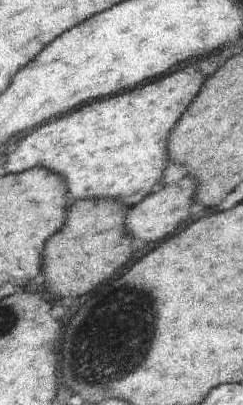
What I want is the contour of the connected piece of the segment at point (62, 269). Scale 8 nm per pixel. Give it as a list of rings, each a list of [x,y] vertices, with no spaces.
[[[117,199],[72,201],[65,227],[45,244],[42,273],[46,283],[42,289],[55,301],[62,297],[81,297],[123,269],[135,254],[131,245],[136,242],[125,225],[127,213],[129,207]]]

